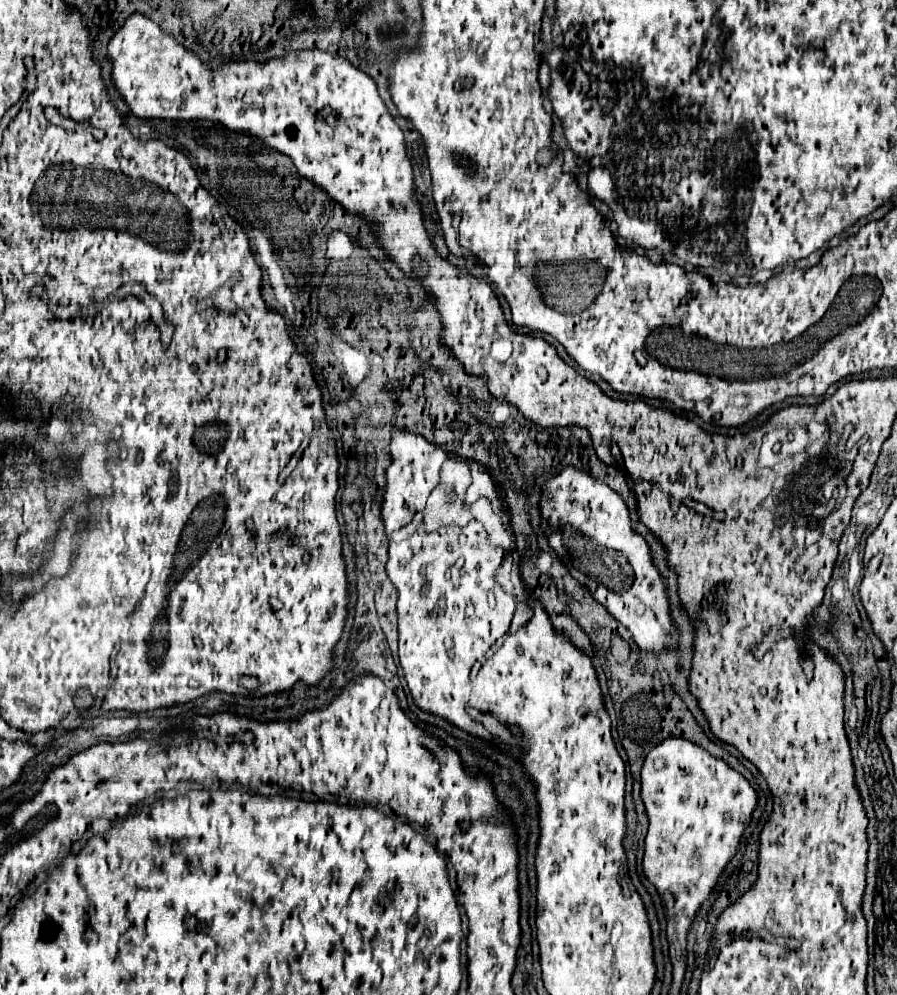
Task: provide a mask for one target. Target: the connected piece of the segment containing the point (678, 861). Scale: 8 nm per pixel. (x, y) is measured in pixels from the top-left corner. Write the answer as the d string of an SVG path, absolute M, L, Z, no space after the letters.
M668 737L654 745L644 757L640 779L640 795L648 815L642 871L658 889L662 903L670 905L666 907L666 939L672 977L684 977L686 931L732 859L758 799L738 771L682 737Z

